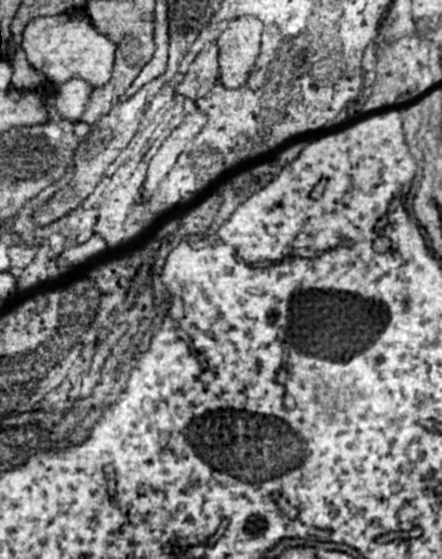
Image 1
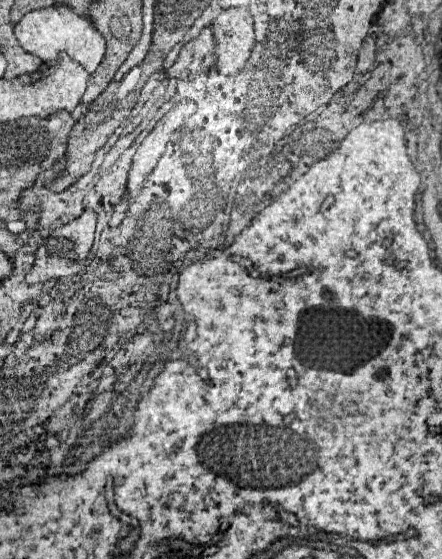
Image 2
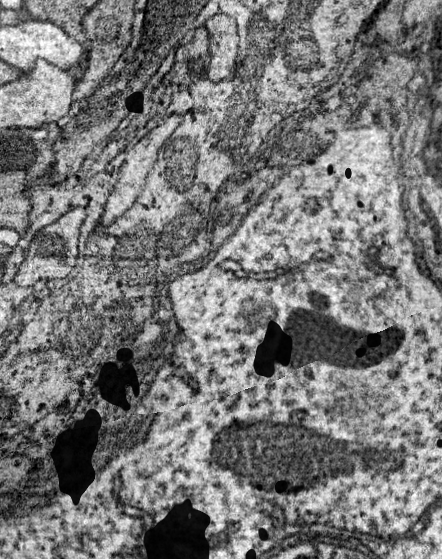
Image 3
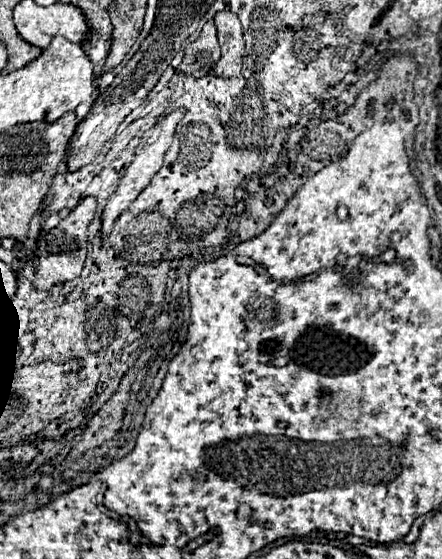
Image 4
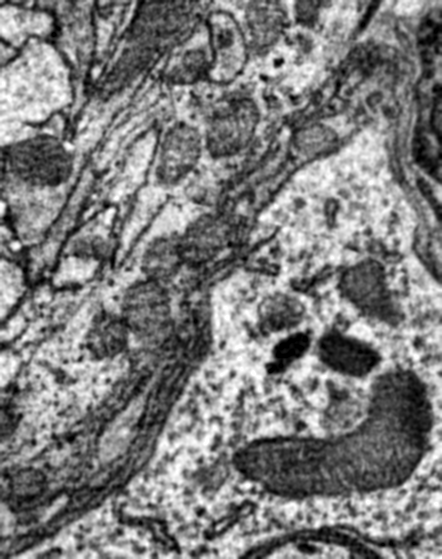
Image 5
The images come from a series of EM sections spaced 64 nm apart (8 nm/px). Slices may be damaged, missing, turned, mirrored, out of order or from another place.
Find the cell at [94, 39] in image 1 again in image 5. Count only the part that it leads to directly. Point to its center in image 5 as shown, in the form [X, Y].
[14, 25]

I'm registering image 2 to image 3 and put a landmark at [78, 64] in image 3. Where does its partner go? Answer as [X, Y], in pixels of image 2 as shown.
[92, 54]

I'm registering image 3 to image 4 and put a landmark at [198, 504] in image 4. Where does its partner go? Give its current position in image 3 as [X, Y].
[214, 494]

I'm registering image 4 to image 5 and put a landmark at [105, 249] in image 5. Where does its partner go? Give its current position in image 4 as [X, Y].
[87, 241]

